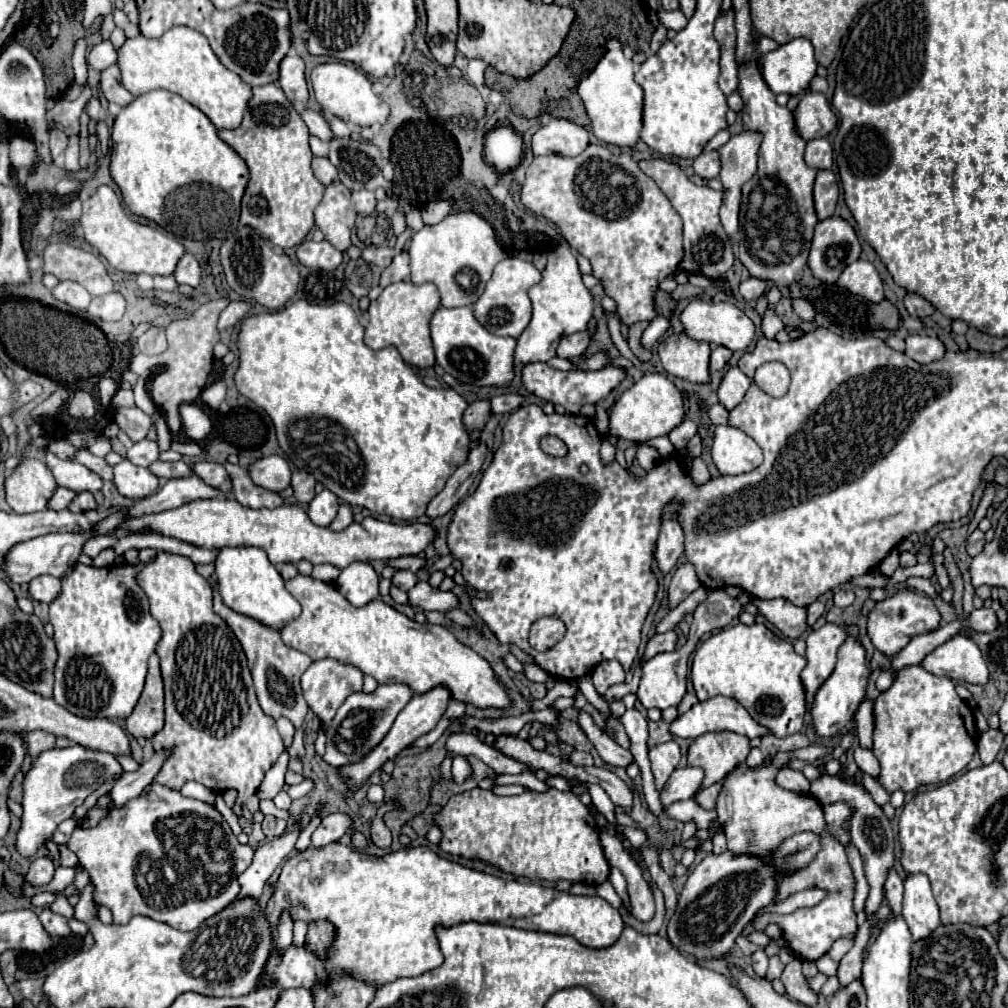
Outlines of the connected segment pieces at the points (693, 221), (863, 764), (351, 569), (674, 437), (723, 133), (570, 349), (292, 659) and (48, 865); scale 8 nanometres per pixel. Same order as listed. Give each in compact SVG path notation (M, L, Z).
M649 159L639 163L641 171L649 175L659 189L667 195L673 209L683 219L683 245L685 245L685 257L681 261L681 269L687 273L701 273L709 279L721 279L733 265L733 249L727 241L727 233L723 231L723 225L719 221L719 207L723 201L721 191L713 191L707 185L695 185L687 179L687 175L679 169L675 163L667 163L663 159Z
M857 747L855 749L855 761L859 765L861 771L876 778L880 773L879 761L875 759L875 755L869 751L869 749L863 749L863 747Z
M357 561L355 565L349 565L341 571L335 585L353 607L363 607L379 597L379 575L369 563Z
M687 417L679 427L675 427L675 429L669 433L669 439L671 439L673 447L679 451L679 449L685 449L685 447L687 447L687 443L689 443L689 439L691 439L693 435L697 435L697 423Z
M727 129L719 131L705 146L704 151L718 150L730 139L730 133Z
M595 319L589 323L589 329L583 333L575 333L575 335L567 335L563 337L563 341L559 343L557 355L565 357L565 359L577 359L585 353L587 345L589 345L589 331L595 327Z
M213 587L213 611L215 611L221 619L225 619L225 623L233 629L235 637L239 639L239 643L241 643L241 647L243 647L243 651L245 651L247 661L249 661L249 669L251 669L251 673L253 673L255 691L257 691L257 697L259 697L259 703L261 703L263 711L265 711L267 715L271 715L273 719L287 717L287 719L295 725L295 729L301 731L301 723L303 723L309 707L307 707L307 701L305 701L305 697L303 697L303 693L301 693L299 679L301 679L301 675L307 671L307 667L309 667L313 661L311 661L305 653L283 645L279 631L267 629L267 627L259 625L255 619L231 611L231 609L221 601L221 595L219 595L219 591L217 591L215 587Z
M39 857L31 863L29 867L29 873L27 873L27 881L31 885L43 885L43 883L49 883L53 879L53 871L55 871L55 865L49 857Z

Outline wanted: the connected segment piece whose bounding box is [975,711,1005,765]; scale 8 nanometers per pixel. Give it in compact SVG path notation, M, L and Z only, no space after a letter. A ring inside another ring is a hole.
M975 711L975 723L977 723L977 729L981 731L981 737L977 741L977 753L981 757L981 763L989 765L995 761L995 755L1001 749L1005 737L1003 737L1003 733L999 733L999 729L987 727L987 721L981 715L981 711Z

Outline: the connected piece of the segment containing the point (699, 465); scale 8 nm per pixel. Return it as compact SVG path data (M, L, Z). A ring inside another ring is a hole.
M699 457L699 459L693 459L691 477L693 477L693 479L695 479L695 483L699 483L699 485L711 479L711 475L709 475L709 469L707 469L707 465L705 465L705 461L703 461L701 457Z

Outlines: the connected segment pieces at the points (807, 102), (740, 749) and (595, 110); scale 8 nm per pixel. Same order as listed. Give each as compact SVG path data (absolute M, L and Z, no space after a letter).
M805 93L799 101L799 107L795 109L795 125L797 133L805 139L817 139L827 137L837 127L837 115L827 103L827 97L823 93Z
M703 733L703 735L695 737L693 743L689 745L689 751L687 751L687 765L699 767L705 773L699 791L707 789L713 783L719 783L727 773L731 773L731 769L743 765L749 751L751 751L749 737L739 735L739 733Z
M615 39L607 41L607 53L595 71L579 83L579 95L591 119L593 135L615 147L635 147L643 125L643 89L633 81L633 61L623 53L623 45Z

